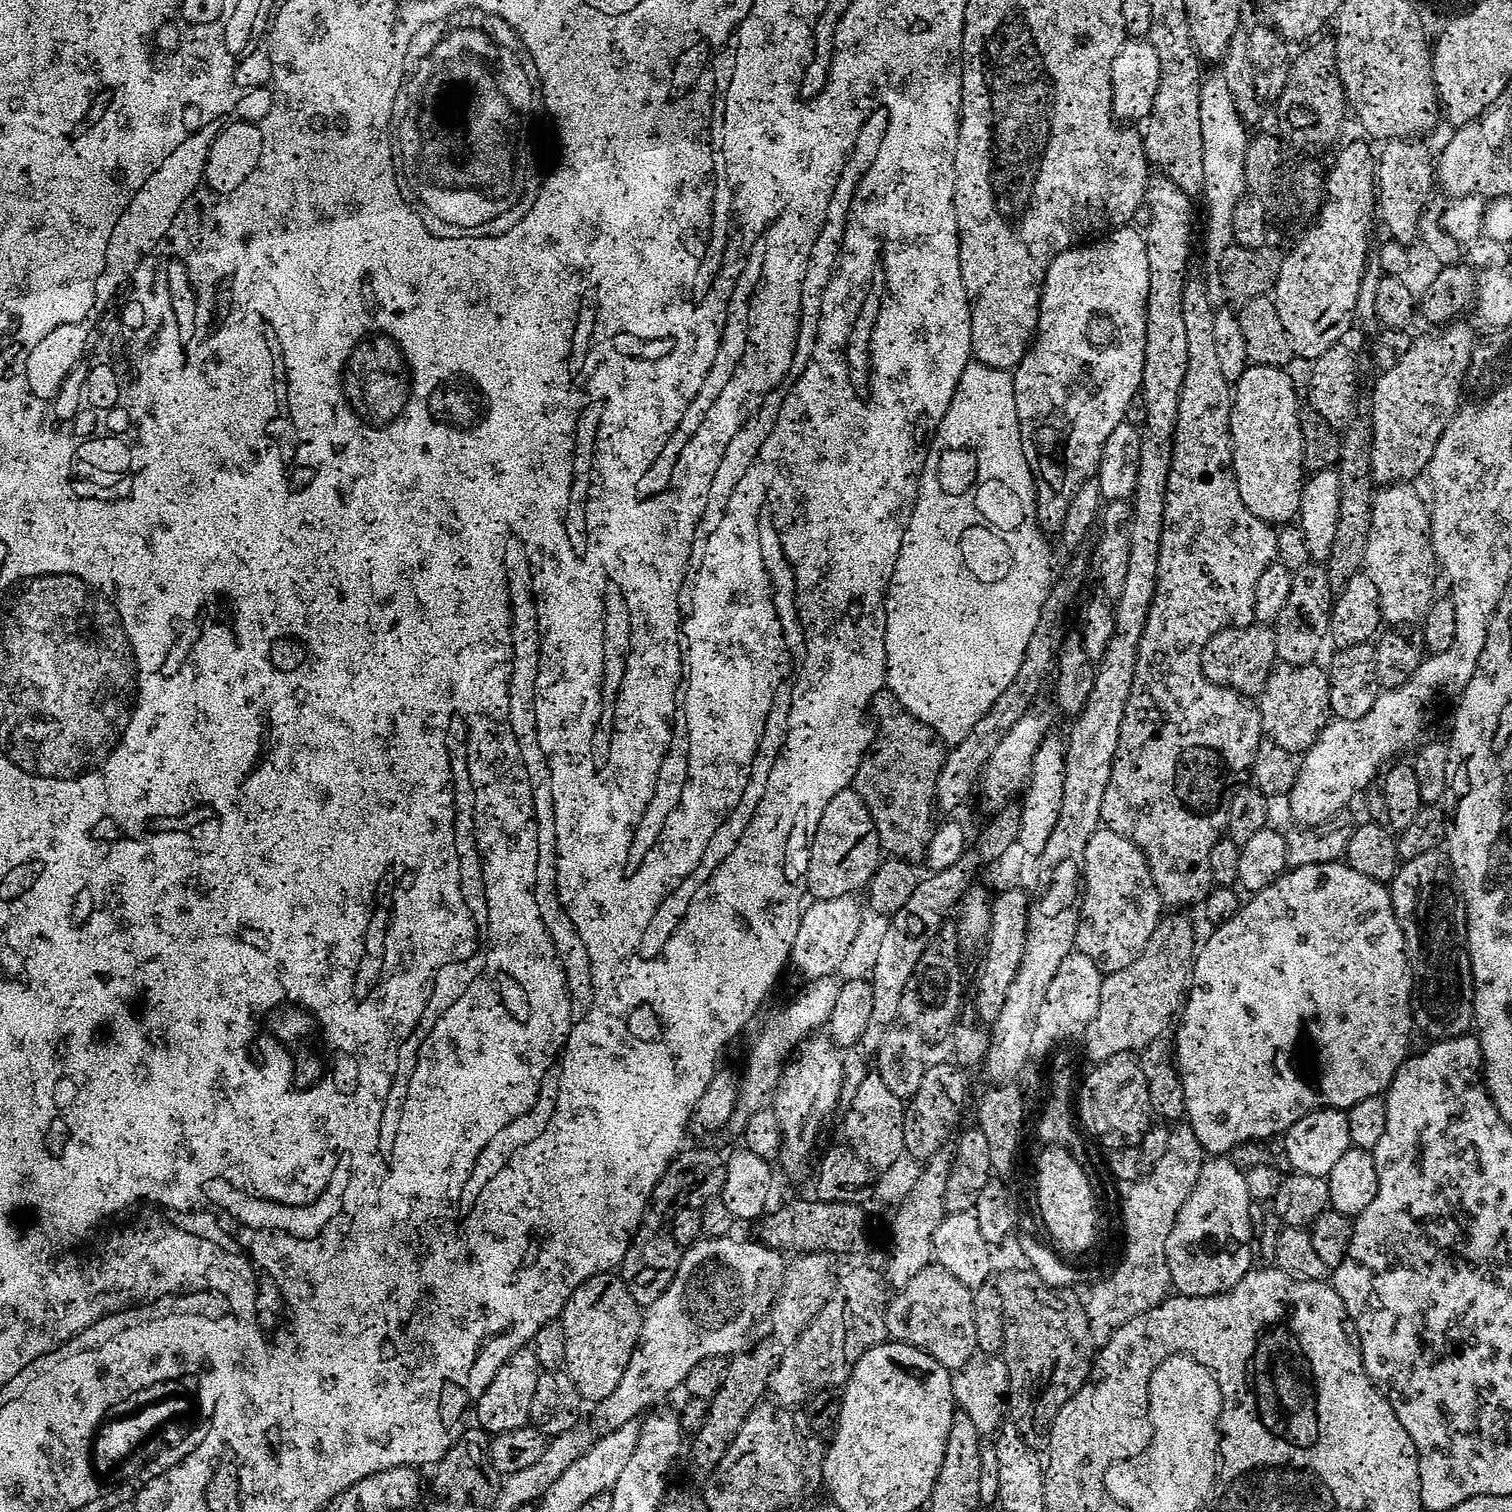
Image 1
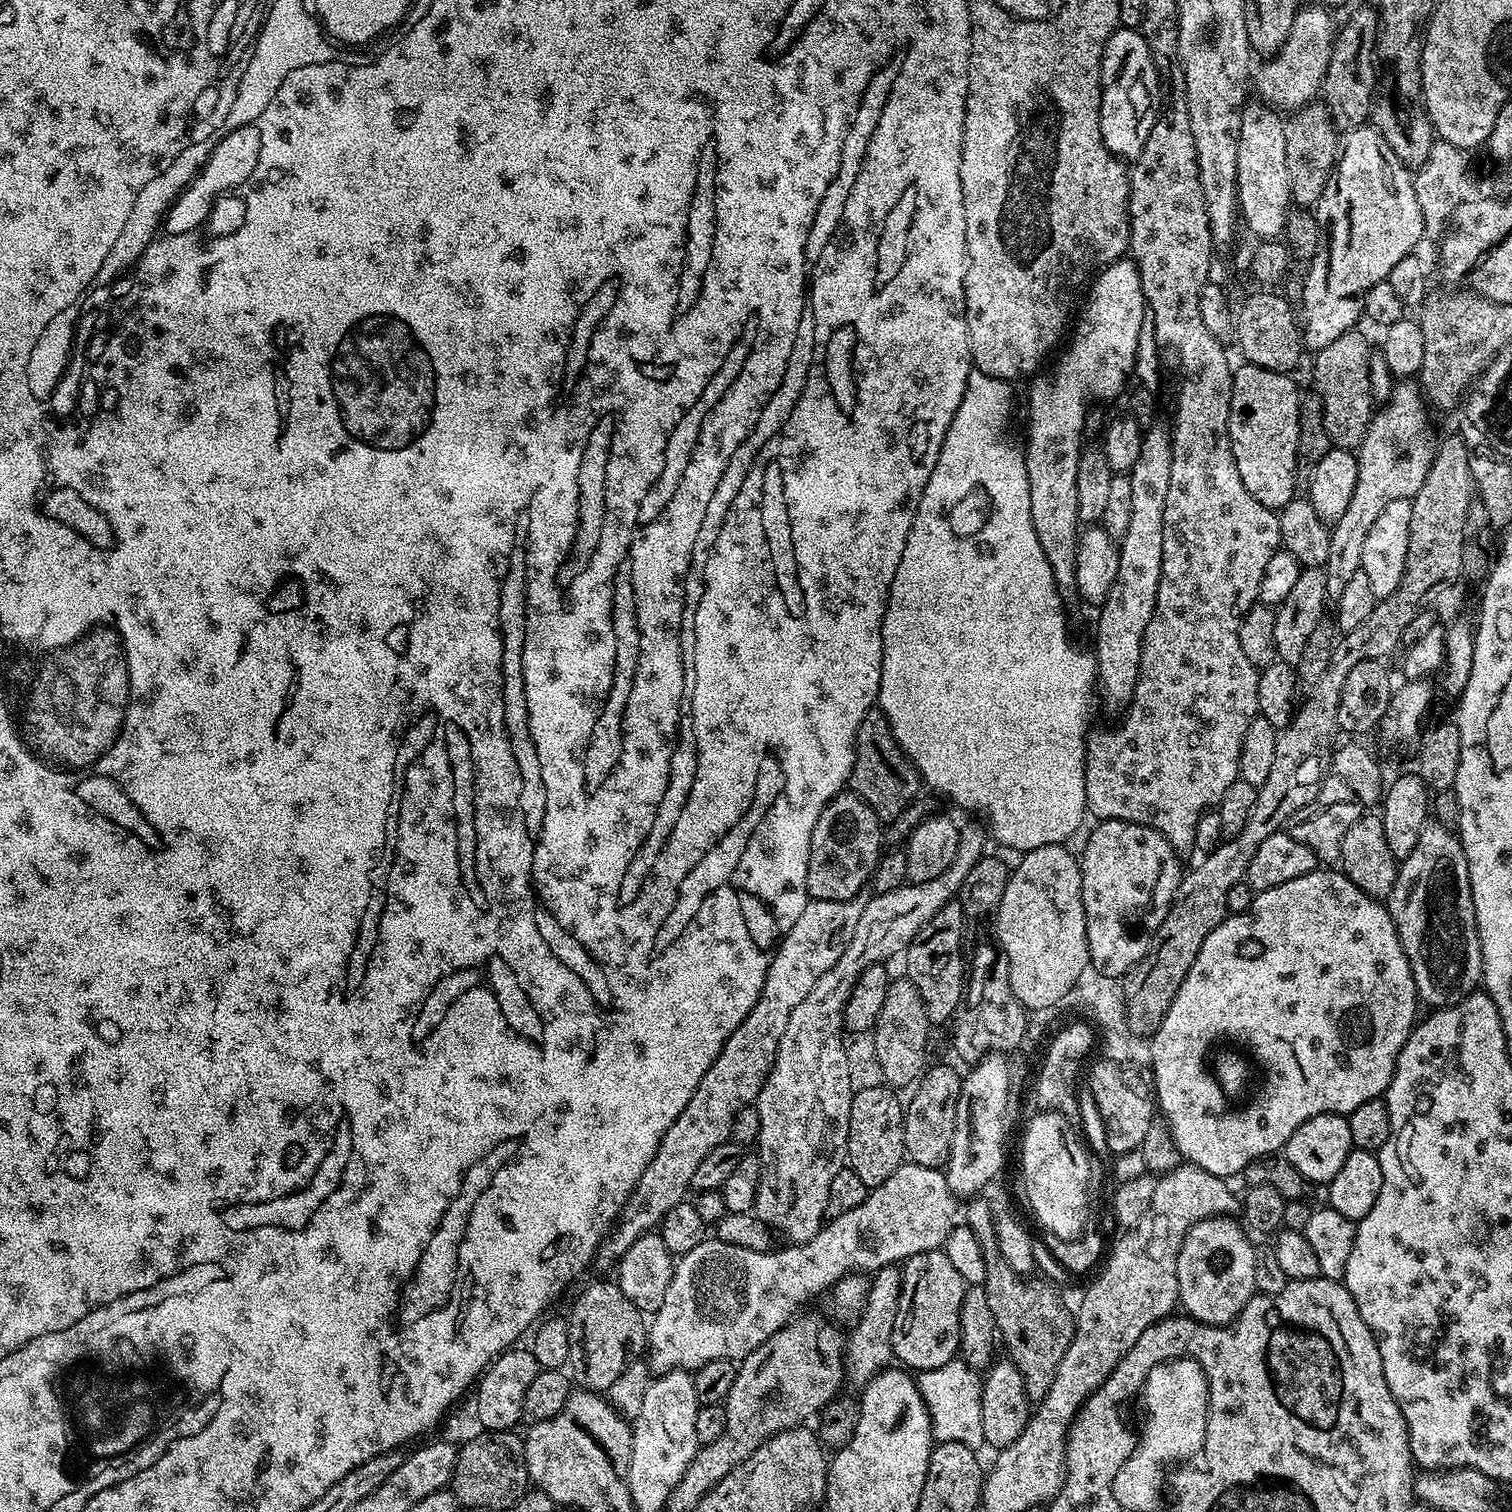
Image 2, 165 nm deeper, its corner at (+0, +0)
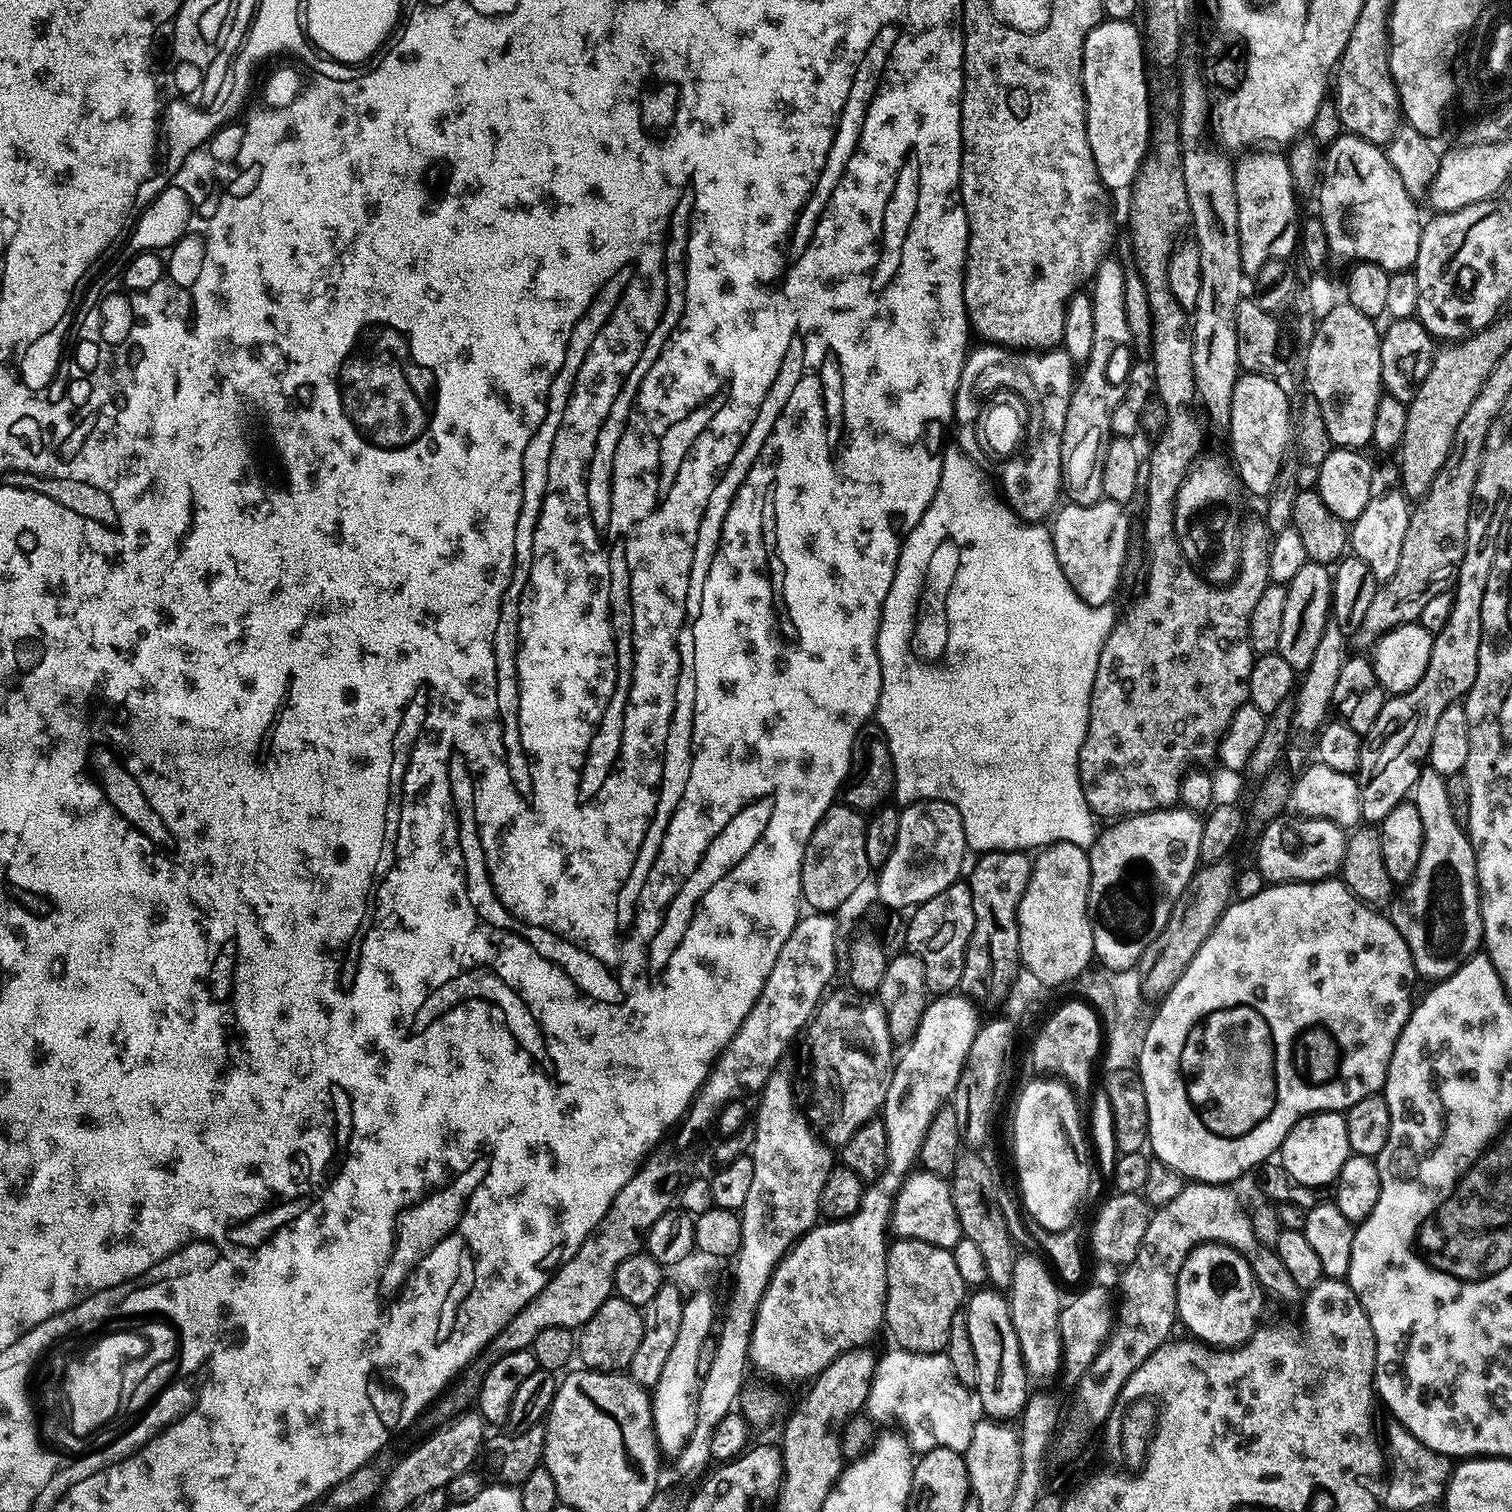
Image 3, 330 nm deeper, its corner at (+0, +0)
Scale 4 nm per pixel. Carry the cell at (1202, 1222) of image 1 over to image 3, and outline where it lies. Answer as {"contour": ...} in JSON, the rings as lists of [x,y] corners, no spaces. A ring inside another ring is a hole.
{"contour":[[[1199,1244],[1186,1258],[1182,1270],[1178,1274],[1178,1286],[1176,1287],[1176,1310],[1181,1325],[1189,1328],[1191,1335],[1197,1341],[1221,1350],[1239,1348],[1251,1338],[1252,1333],[1258,1327],[1256,1319],[1264,1308],[1265,1293],[1260,1283],[1254,1278],[1246,1258],[1241,1256],[1225,1244]]]}

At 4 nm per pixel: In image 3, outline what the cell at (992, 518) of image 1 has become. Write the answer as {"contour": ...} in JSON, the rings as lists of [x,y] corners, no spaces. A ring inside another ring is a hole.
{"contour":[[[945,447],[942,455],[944,461],[942,474],[938,478],[938,490],[918,526],[914,526],[914,530],[904,537],[894,570],[894,582],[890,582],[876,635],[882,690],[876,703],[874,720],[884,731],[892,755],[895,803],[907,806],[915,804],[917,800],[941,800],[954,806],[962,818],[965,845],[971,851],[973,848],[976,854],[1018,852],[1025,847],[1023,844],[1047,846],[1073,843],[1076,847],[1091,849],[1096,842],[1098,828],[1092,825],[1094,813],[1084,797],[1078,758],[1088,729],[1090,694],[1094,686],[1094,674],[1098,670],[1098,658],[1106,638],[1110,638],[1110,630],[1116,625],[1117,605],[1090,606],[1082,602],[1082,598],[1074,594],[1070,582],[1066,582],[1062,566],[1058,566],[1051,531],[1040,522],[1022,522],[1005,503],[992,497],[987,482],[980,474],[981,469],[959,447]]]}

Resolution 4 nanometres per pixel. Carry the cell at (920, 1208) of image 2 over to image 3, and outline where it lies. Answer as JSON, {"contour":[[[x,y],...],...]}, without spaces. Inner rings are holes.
{"contour":[[[923,1170],[913,1171],[896,1193],[896,1200],[892,1203],[890,1228],[897,1237],[953,1249],[959,1243],[962,1233],[952,1201],[951,1183],[943,1176],[935,1176]]]}

